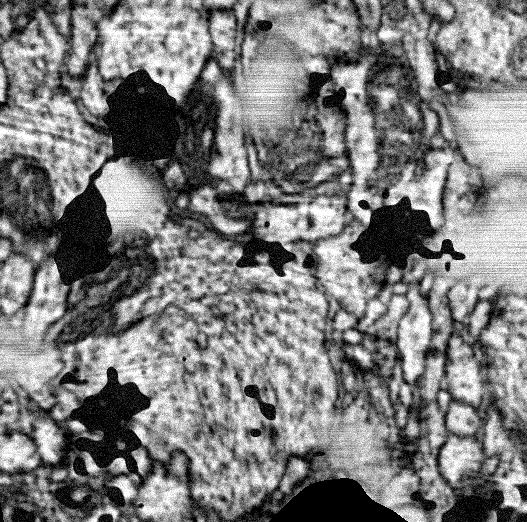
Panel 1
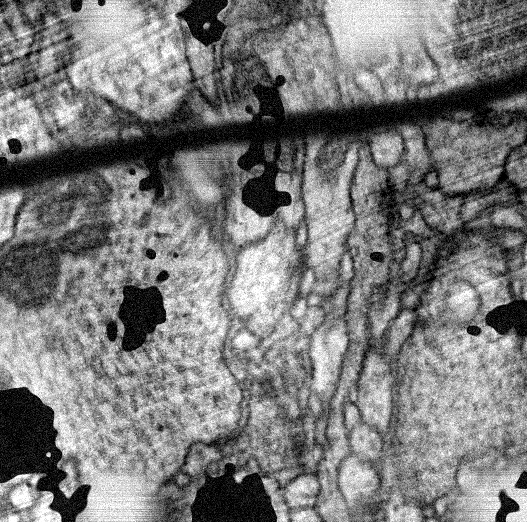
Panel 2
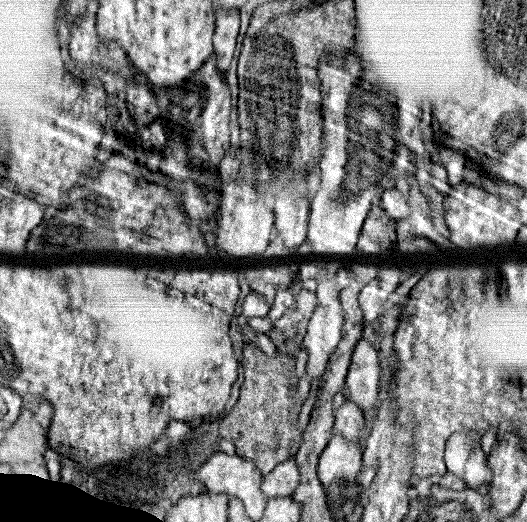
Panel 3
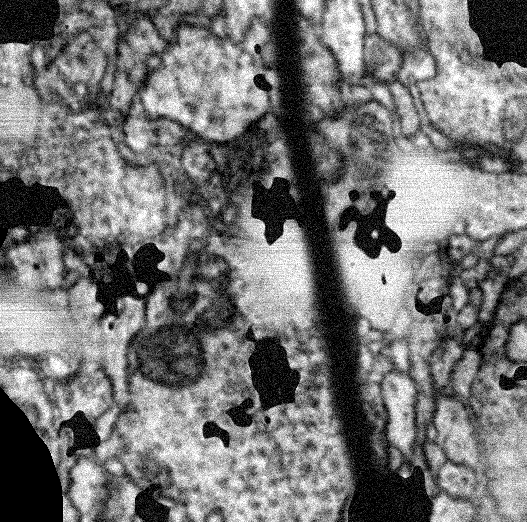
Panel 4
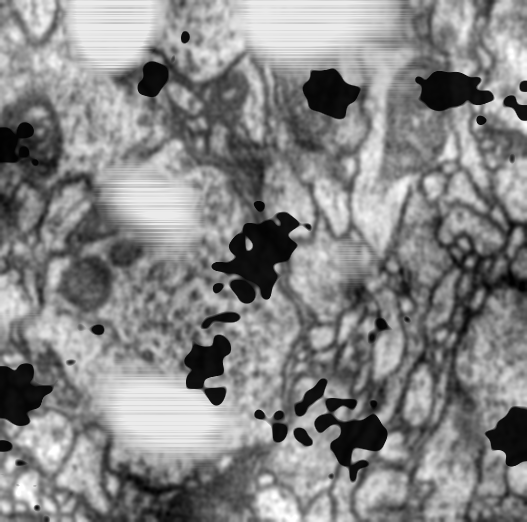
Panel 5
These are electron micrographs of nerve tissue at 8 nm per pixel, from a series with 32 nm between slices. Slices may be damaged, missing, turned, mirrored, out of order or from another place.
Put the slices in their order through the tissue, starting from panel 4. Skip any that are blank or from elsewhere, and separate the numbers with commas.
4, 2, 1, 3, 5

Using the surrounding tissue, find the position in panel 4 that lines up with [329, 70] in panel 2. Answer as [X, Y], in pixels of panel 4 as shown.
[330, 79]

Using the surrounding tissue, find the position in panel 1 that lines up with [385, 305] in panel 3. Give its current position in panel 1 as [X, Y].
[474, 301]

